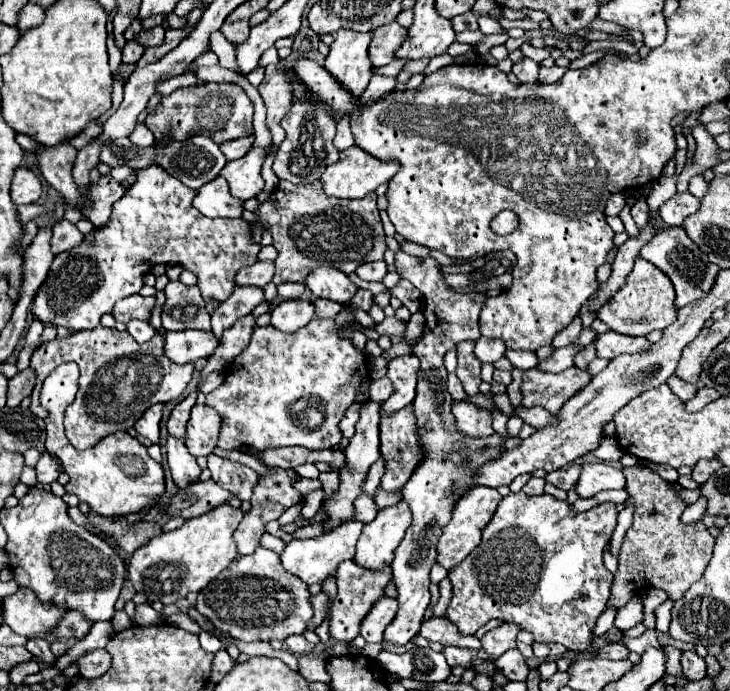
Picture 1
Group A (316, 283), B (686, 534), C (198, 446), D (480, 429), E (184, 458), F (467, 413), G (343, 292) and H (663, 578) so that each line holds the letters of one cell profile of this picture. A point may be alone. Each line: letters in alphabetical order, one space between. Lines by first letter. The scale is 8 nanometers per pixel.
A G
B H
C
D F
E

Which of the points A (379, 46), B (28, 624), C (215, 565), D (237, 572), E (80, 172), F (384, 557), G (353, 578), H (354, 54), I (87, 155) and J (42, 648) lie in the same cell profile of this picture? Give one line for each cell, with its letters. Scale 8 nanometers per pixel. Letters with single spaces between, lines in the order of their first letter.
A
B
C
D
E I
F
G
H
J

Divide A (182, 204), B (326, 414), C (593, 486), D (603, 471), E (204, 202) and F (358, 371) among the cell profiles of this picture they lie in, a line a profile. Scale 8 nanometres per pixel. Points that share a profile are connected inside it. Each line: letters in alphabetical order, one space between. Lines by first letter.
A
B F
C D
E

